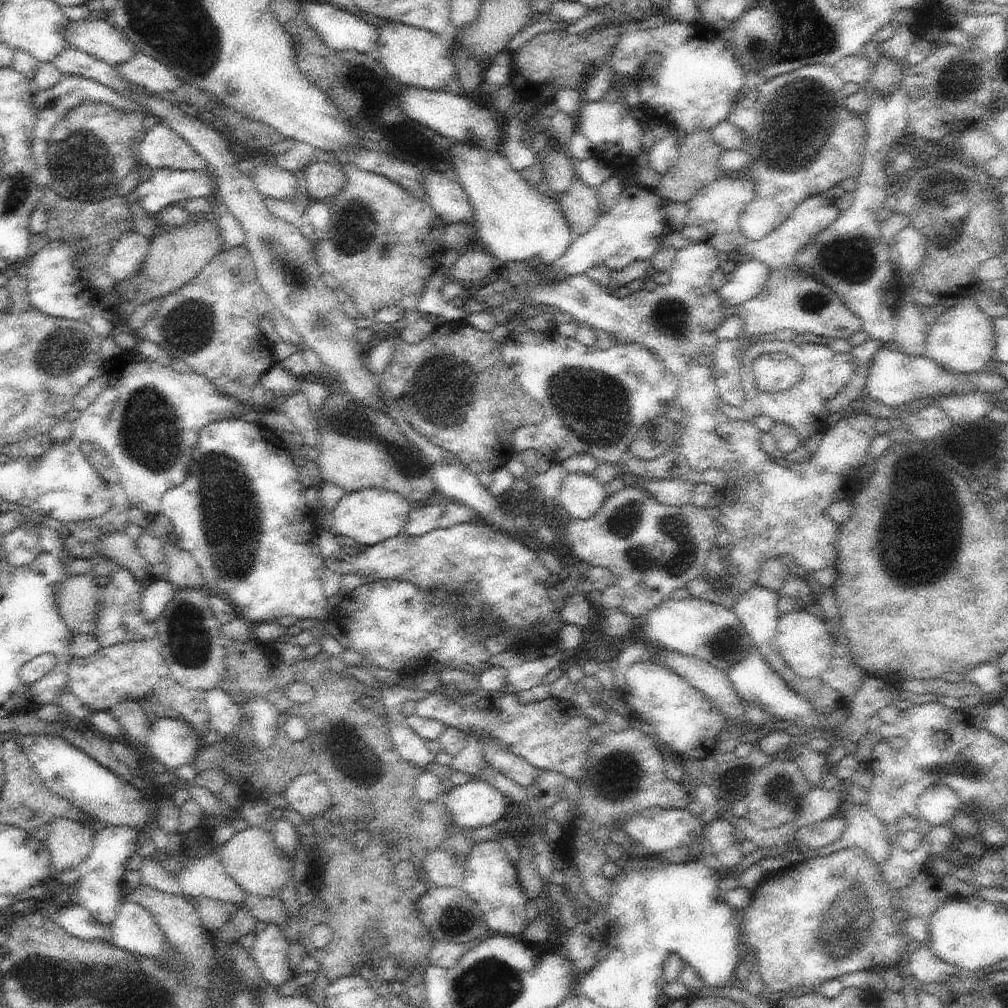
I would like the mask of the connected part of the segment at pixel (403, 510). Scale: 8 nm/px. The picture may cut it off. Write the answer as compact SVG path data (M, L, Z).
M367 488L367 490L359 490L359 492L349 492L337 502L337 506L333 510L331 530L337 536L349 536L357 544L371 548L375 544L381 544L381 542L401 534L407 524L409 512L413 508L415 508L415 504L405 500L401 494L389 492L385 488Z

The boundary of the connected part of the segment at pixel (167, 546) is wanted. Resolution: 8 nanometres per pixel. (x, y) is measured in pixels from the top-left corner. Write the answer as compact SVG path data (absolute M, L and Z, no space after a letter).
M163 542L163 550L165 550L165 564L169 566L169 570L165 572L165 580L177 588L177 590L201 590L205 588L205 580L203 574L195 562L195 558L191 558L191 554L187 554L185 550L181 550L175 542Z

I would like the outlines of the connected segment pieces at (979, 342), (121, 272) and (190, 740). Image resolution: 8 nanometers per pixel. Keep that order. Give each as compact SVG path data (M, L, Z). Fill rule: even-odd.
M961 294L953 308L947 308L941 316L929 320L927 332L927 358L931 358L943 370L951 374L977 374L989 362L995 360L995 332L993 318L981 312L973 300L973 294Z
M137 230L127 232L127 234L121 232L105 260L107 272L113 278L137 278L137 274L141 274L143 270L149 244L151 240L139 234Z
M169 716L155 718L147 732L147 752L153 760L161 762L167 772L177 770L183 764L193 764L201 750L201 738L183 720Z

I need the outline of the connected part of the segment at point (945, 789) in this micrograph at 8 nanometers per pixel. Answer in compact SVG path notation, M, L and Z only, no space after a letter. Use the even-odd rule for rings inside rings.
M945 784L927 788L917 802L919 814L925 818L925 822L931 824L931 828L939 824L949 826L949 822L959 812L959 806L961 806L961 798L957 790L951 790L951 786Z

